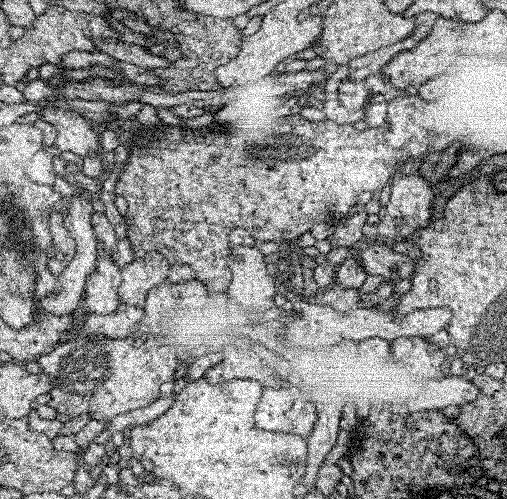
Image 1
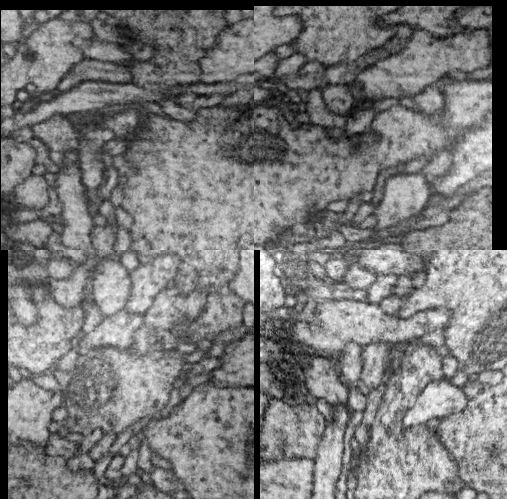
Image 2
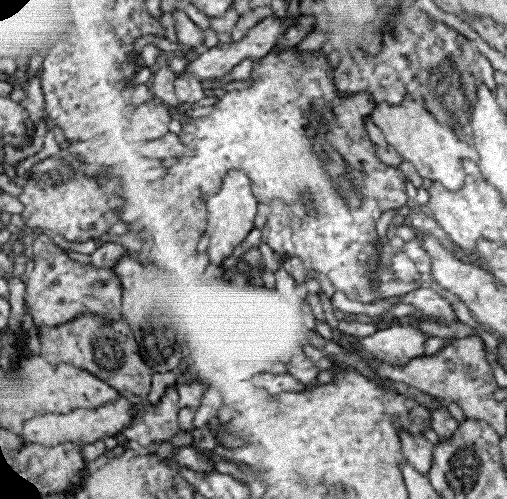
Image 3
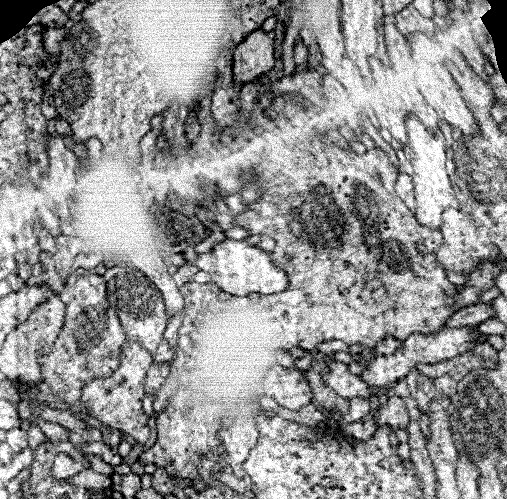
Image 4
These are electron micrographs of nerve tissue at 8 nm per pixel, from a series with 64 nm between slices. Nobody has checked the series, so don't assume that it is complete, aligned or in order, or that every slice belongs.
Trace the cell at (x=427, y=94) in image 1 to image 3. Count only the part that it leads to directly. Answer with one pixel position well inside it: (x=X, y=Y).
(x=460, y=373)

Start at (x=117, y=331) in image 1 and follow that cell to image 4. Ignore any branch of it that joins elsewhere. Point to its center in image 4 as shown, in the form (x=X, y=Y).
(x=240, y=437)

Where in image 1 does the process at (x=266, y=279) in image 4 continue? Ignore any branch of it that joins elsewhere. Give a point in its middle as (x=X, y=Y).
(x=251, y=287)

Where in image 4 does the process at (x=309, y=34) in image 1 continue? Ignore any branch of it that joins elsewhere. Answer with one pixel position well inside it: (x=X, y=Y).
(x=432, y=191)

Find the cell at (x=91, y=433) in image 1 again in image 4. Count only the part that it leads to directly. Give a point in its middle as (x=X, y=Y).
(x=160, y=479)

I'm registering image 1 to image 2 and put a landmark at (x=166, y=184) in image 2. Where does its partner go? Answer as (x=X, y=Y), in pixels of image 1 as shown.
(x=155, y=180)

